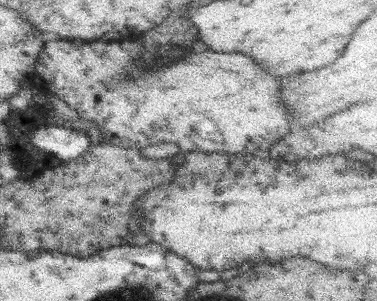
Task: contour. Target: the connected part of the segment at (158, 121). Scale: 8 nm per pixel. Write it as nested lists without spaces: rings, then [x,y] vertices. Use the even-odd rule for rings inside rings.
[[[51,40],[43,46],[37,62],[35,62],[34,80],[40,90],[50,95],[56,104],[60,107],[65,103],[71,110],[75,110],[79,120],[87,120],[93,126],[97,126],[101,130],[102,140],[106,140],[113,146],[121,146],[121,148],[145,148],[157,142],[171,142],[175,144],[181,152],[193,152],[201,150],[201,152],[227,152],[227,154],[235,154],[235,152],[255,152],[255,150],[269,150],[273,144],[277,144],[277,140],[281,140],[287,132],[289,132],[289,116],[287,110],[283,108],[283,104],[279,104],[277,98],[277,88],[275,88],[275,78],[267,76],[257,64],[251,62],[251,58],[241,56],[241,54],[217,54],[217,52],[197,52],[197,54],[189,54],[179,58],[173,64],[165,64],[159,66],[157,72],[149,70],[149,68],[139,68],[135,58],[143,52],[141,44],[137,42],[81,42],[81,40]]]

